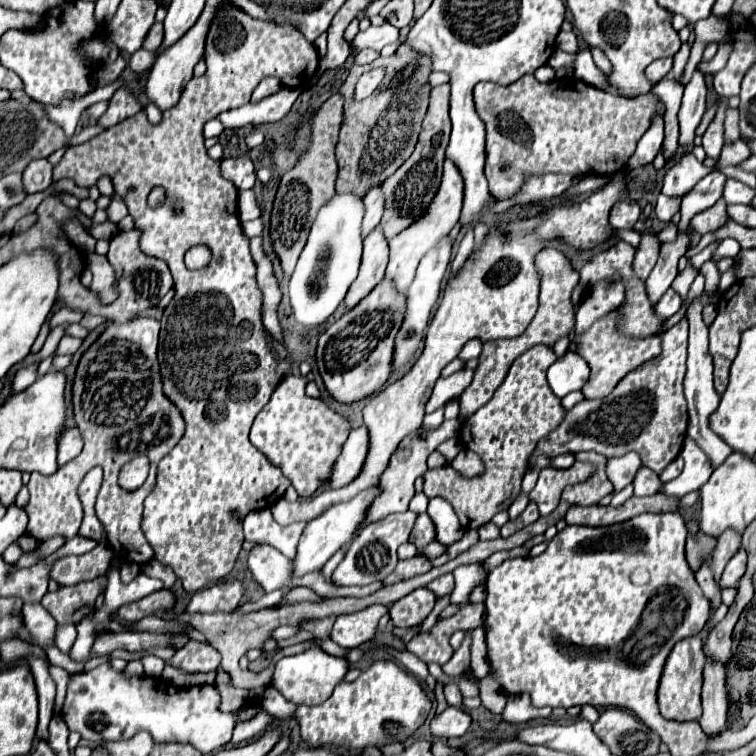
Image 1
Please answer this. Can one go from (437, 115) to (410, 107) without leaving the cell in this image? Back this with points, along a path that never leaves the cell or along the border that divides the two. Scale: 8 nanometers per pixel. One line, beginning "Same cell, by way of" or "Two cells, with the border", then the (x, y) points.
Two cells, with the border (384, 182), (410, 158), (415, 150), (421, 132), (421, 125), (429, 106), (431, 87)

